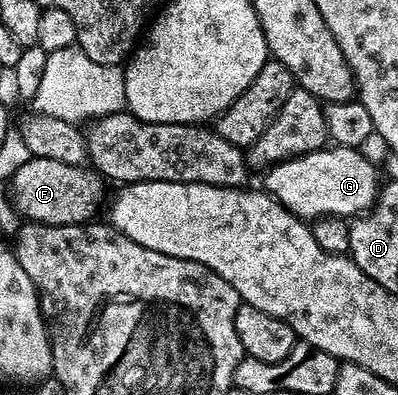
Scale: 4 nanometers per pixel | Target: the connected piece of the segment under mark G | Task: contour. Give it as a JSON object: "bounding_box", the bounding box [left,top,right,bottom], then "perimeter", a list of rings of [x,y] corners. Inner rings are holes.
{"bounding_box":[263,146,382,222],"perimeter":[[[325,146],[316,152],[295,156],[275,164],[273,168],[263,173],[264,184],[268,195],[275,196],[279,204],[286,210],[293,212],[305,222],[311,222],[318,216],[343,216],[355,218],[368,211],[376,203],[380,194],[382,179],[380,172],[363,156],[360,148],[342,148],[339,146]]]}

